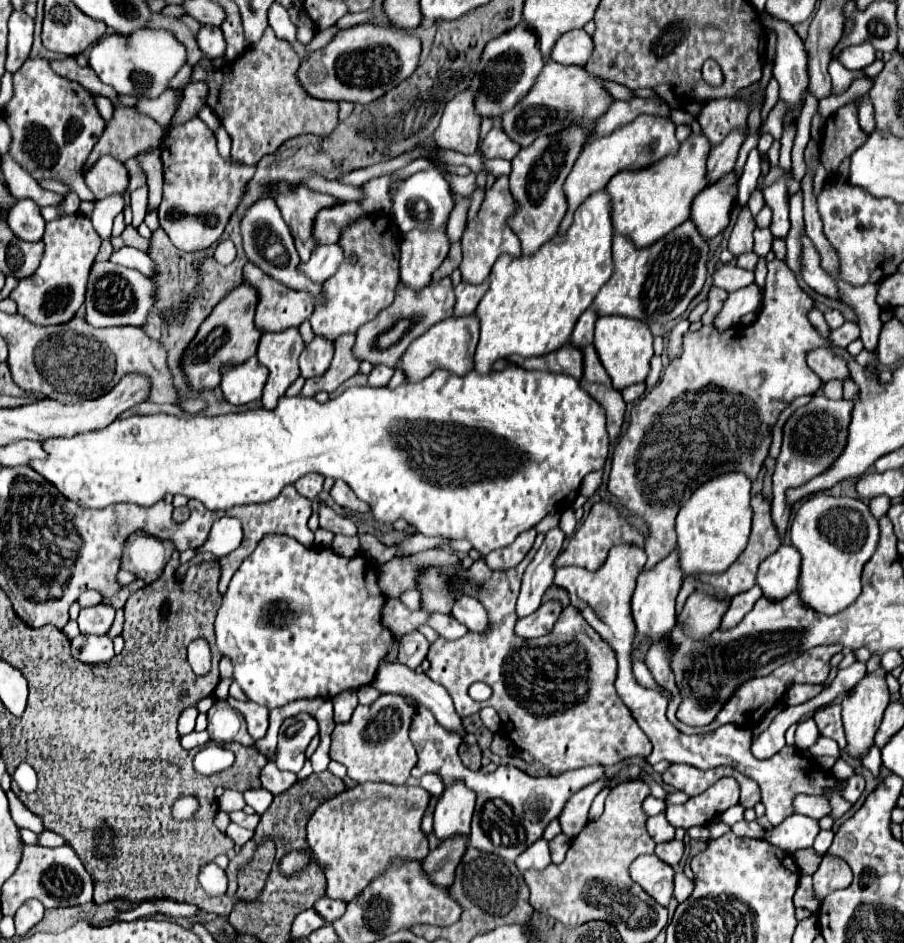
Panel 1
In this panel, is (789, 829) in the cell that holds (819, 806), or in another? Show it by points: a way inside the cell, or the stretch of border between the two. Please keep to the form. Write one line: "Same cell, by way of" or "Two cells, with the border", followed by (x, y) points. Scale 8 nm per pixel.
Two cells, with the border (794, 812), (801, 815), (806, 815), (807, 817), (813, 818), (814, 820), (818, 820)

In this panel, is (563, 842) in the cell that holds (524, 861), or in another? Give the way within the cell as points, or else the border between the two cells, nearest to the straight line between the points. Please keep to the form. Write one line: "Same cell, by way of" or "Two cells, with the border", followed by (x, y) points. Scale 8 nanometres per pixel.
Two cells, with the border (548, 842), (548, 846), (550, 849), (550, 858), (552, 862)

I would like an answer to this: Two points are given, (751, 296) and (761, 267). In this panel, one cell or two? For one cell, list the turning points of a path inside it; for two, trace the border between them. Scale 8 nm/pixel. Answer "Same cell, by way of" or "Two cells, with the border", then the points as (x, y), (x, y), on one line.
Two cells, with the border (754, 282), (763, 291), (761, 305), (756, 312)

